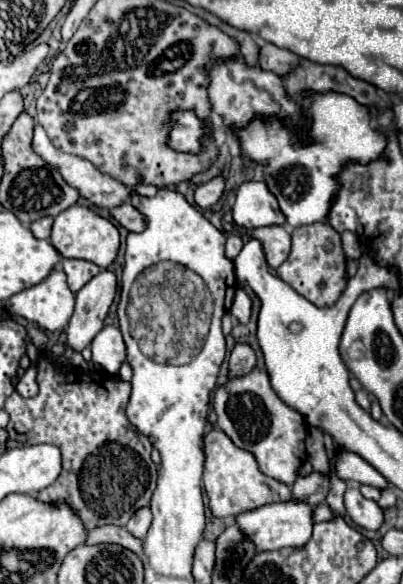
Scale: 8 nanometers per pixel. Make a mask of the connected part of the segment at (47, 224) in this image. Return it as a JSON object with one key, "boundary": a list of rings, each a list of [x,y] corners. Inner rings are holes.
{"boundary":[[[42,217],[30,225],[30,231],[36,239],[50,239],[50,229],[52,229],[52,217]]]}

